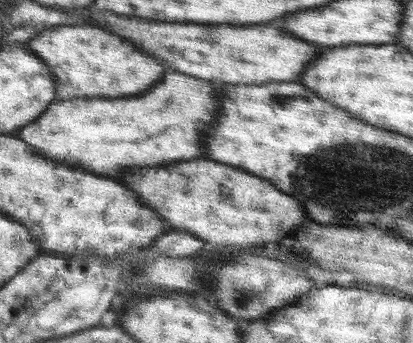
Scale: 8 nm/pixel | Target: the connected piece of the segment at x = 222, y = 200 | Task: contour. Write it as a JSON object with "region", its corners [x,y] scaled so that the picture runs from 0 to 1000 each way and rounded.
{"region":[[[470,464],[414,472],[404,484],[380,490],[322,490],[322,496],[303,496],[293,513],[278,519],[278,528],[322,554],[337,574],[337,586],[351,592],[375,621],[385,621],[412,665],[472,682],[496,697],[501,717],[525,714],[610,729],[649,706],[685,703],[709,671],[758,644],[738,621],[738,603],[729,601],[729,589],[676,548],[666,548],[656,528],[525,469]]]}

